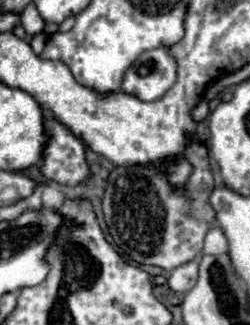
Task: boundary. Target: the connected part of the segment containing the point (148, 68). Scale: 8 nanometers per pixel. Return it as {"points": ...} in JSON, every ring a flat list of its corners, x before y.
{"points":[[156,47,156,49,150,49,150,51,144,51,134,67,130,67,124,75,124,81,122,81,122,91,128,93,128,95,134,95,138,97,140,101,156,101,160,99,172,85,176,83,176,61,168,55,168,49,166,47]]}

